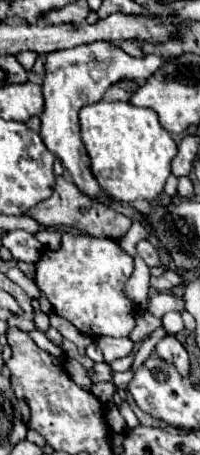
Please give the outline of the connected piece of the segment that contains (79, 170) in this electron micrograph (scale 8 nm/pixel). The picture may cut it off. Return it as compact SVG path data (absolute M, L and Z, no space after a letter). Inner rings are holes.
M96 41L94 45L78 45L74 49L64 49L62 53L50 53L46 55L44 65L44 113L42 119L42 131L40 137L50 153L54 153L64 169L68 171L68 177L72 183L92 199L92 203L106 203L108 195L100 189L98 181L94 179L90 171L90 159L88 153L80 141L78 133L78 111L86 105L98 103L104 95L104 91L124 79L148 79L150 73L154 73L160 65L166 61L156 55L144 55L144 57L130 57L122 49L114 47L106 41Z

